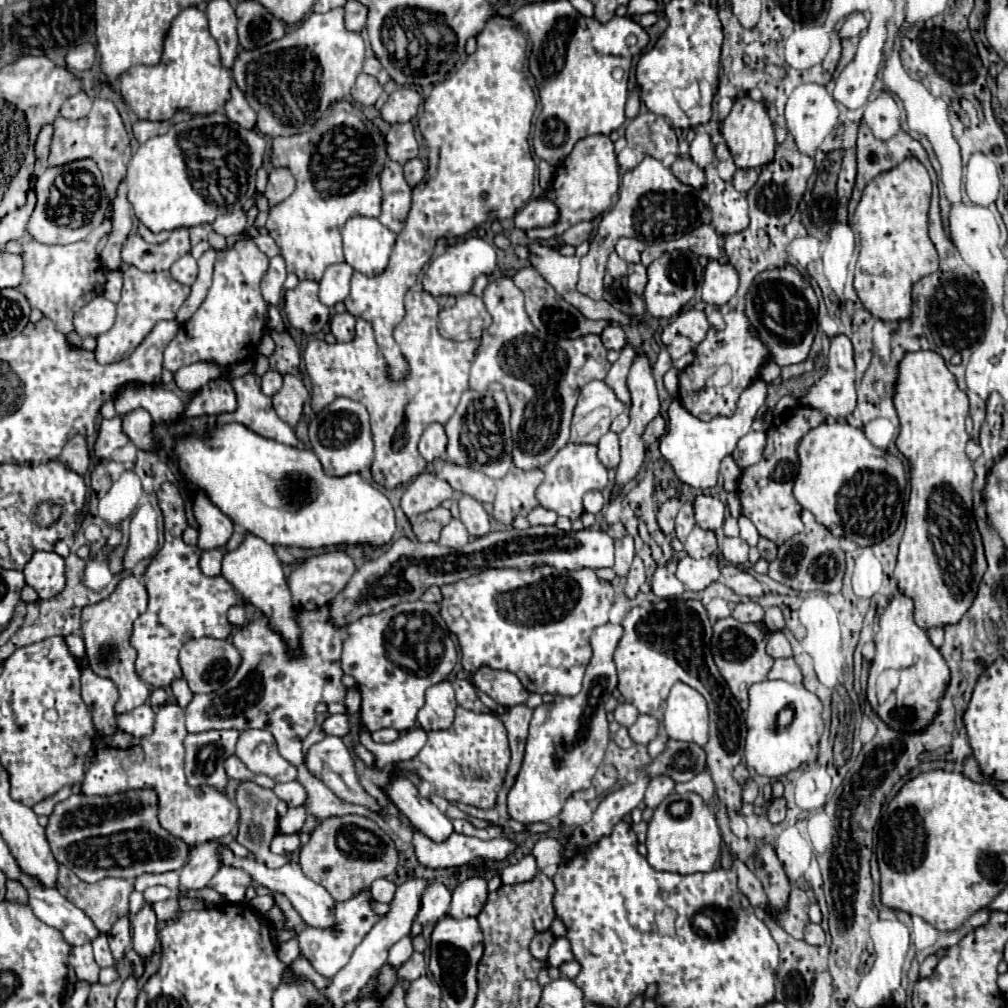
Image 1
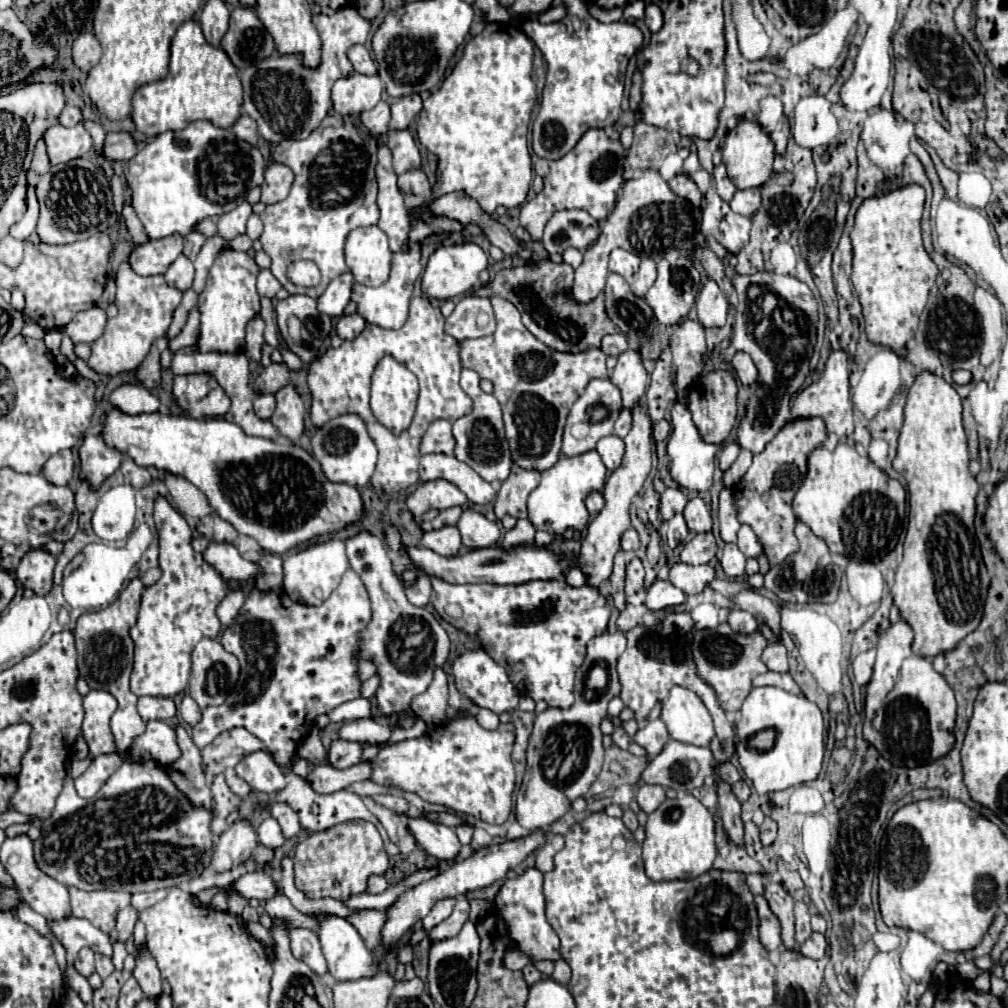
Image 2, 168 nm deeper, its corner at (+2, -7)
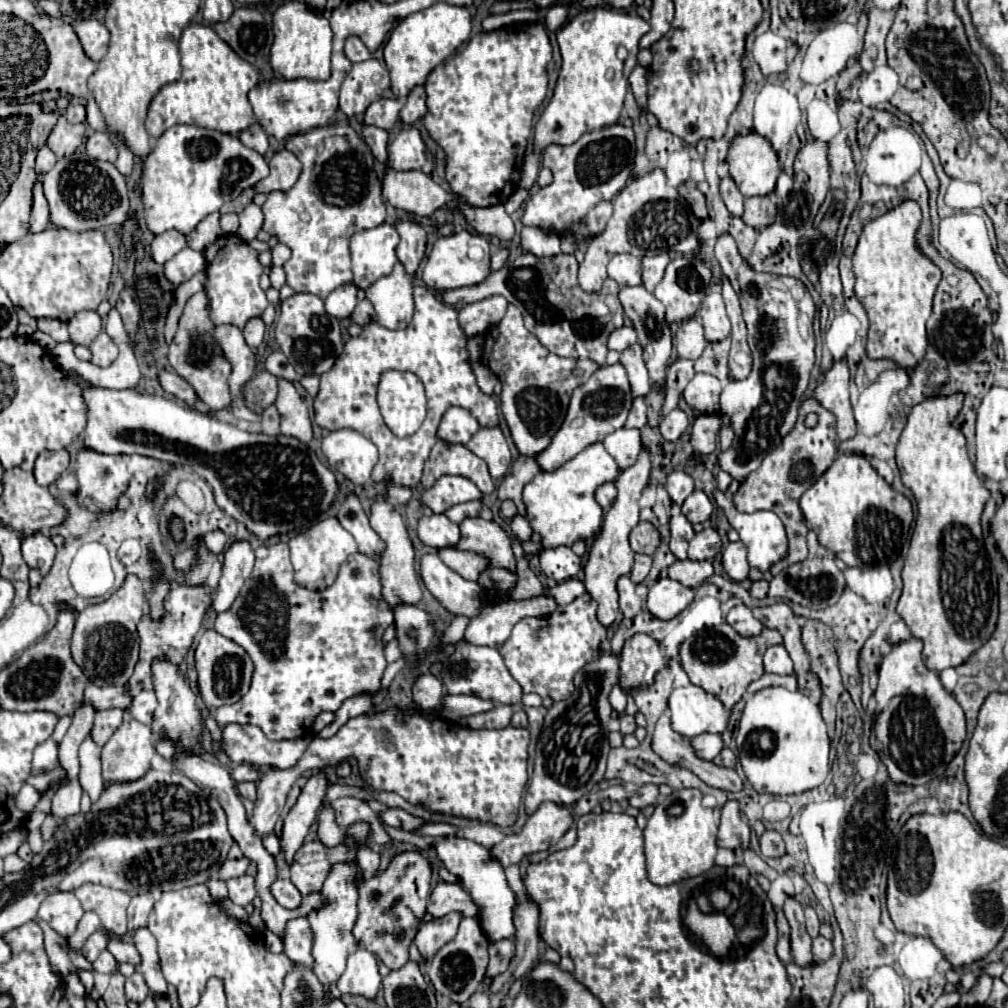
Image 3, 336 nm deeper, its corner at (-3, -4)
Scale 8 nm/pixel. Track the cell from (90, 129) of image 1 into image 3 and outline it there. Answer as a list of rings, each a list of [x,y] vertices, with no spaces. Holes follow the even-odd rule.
[[[61,115],[57,125],[53,127],[49,139],[47,139],[47,147],[61,159],[67,155],[73,155],[83,143],[85,143],[85,133],[87,127],[83,123],[79,125],[71,125],[67,123],[67,119]]]

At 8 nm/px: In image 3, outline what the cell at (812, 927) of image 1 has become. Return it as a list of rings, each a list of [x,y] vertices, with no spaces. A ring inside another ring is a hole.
[[[821,935],[813,939],[813,957],[815,957],[815,961],[827,961],[831,957],[831,953],[833,953],[833,945],[831,945],[829,939],[825,939]]]

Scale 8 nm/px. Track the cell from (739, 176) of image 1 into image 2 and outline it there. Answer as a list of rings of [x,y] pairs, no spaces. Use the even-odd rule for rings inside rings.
[[[750,188],[750,190],[738,190],[734,200],[730,202],[730,208],[742,216],[752,218],[758,208],[760,208],[760,190],[758,188]]]

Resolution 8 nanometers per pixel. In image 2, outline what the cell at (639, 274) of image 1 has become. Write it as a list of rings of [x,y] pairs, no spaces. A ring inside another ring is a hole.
[[[643,258],[640,270],[630,280],[630,288],[636,296],[642,298],[652,288],[654,282],[656,282],[656,262],[652,258]]]

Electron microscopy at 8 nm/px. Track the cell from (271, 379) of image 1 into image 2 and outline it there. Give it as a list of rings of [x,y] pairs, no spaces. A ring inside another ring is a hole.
[[[260,394],[254,398],[254,410],[262,420],[270,420],[274,406],[276,406],[276,400],[272,394]]]

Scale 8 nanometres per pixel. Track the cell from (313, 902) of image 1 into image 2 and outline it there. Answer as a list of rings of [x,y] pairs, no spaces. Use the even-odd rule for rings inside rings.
[[[318,914],[320,918],[320,944],[322,944],[322,952],[324,958],[328,962],[328,972],[334,980],[342,982],[342,980],[358,980],[358,978],[368,978],[374,976],[378,972],[378,962],[372,958],[370,950],[362,944],[362,938],[358,936],[356,928],[340,918],[340,916],[330,916],[330,914]]]

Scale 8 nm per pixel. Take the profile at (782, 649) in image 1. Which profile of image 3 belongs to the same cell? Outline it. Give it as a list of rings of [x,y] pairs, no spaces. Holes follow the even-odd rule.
[[[773,645],[771,649],[765,651],[763,665],[767,673],[777,673],[777,675],[791,675],[793,673],[793,663],[791,657],[787,655],[783,645]]]

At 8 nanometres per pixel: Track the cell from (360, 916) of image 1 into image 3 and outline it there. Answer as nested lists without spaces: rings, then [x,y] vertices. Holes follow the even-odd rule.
[[[303,917],[291,919],[285,927],[285,939],[283,939],[285,955],[295,963],[311,965],[311,961],[315,961],[311,957],[311,945],[313,945],[313,933],[311,925],[307,925],[307,919]]]

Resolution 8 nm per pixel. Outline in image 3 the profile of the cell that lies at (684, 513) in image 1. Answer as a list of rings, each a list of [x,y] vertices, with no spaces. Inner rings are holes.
[[[679,507],[673,511],[671,515],[671,541],[669,541],[669,549],[677,559],[687,559],[687,545],[693,539],[695,531],[689,523],[689,519],[679,511]]]

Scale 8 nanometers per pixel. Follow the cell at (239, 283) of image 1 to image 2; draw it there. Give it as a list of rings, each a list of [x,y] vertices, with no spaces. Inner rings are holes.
[[[224,248],[218,254],[210,268],[208,284],[198,300],[202,314],[198,348],[202,348],[202,352],[240,352],[244,348],[246,324],[260,314],[260,296],[256,290],[258,272],[258,264],[246,252]]]

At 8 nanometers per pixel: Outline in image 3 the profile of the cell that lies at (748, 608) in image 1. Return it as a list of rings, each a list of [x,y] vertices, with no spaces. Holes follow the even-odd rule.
[[[737,605],[727,613],[727,623],[743,637],[751,637],[751,635],[759,635],[763,625],[759,619],[753,617],[751,609],[747,605]]]

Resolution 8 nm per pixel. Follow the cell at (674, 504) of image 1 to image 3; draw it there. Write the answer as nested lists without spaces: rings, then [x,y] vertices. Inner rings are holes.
[[[673,471],[667,475],[665,489],[673,503],[683,505],[683,501],[693,493],[693,479],[683,471]]]

